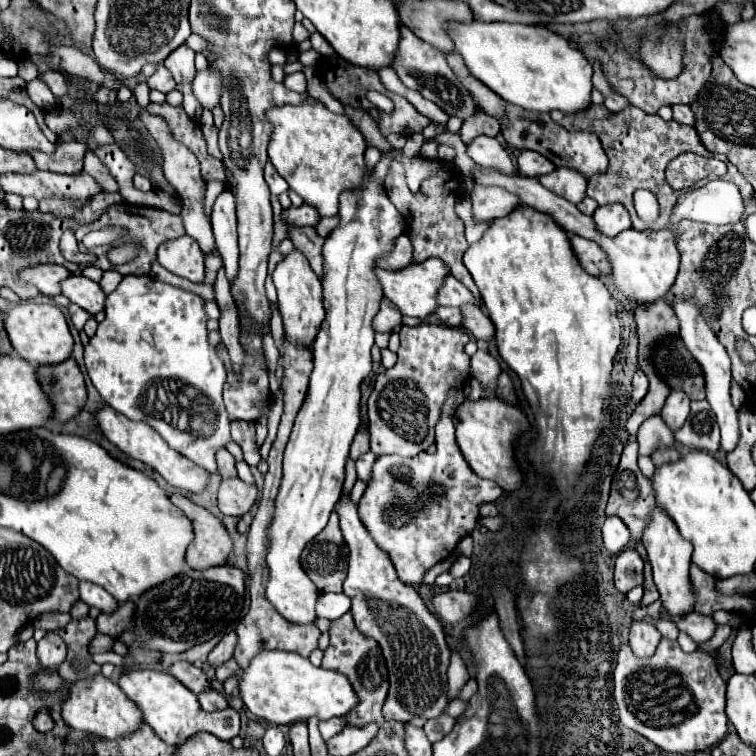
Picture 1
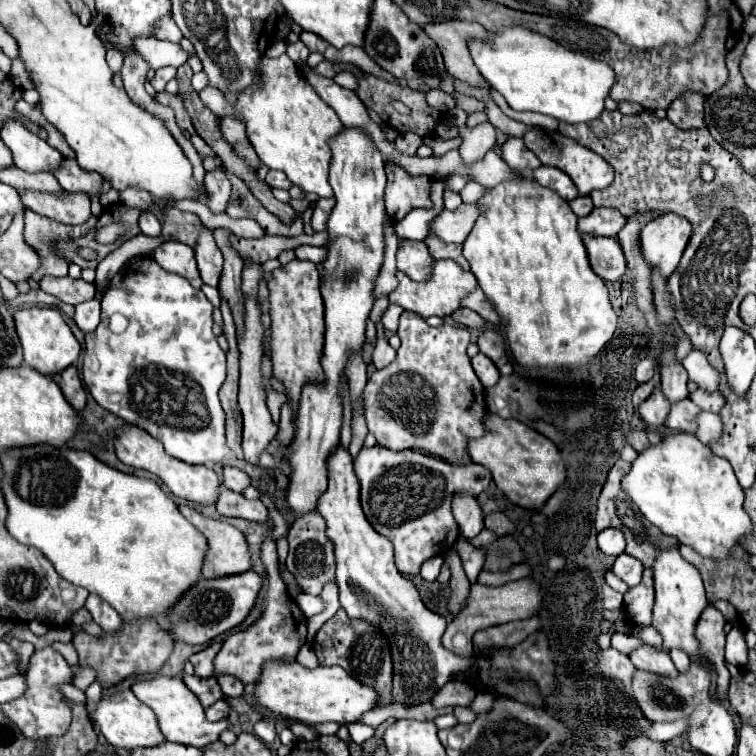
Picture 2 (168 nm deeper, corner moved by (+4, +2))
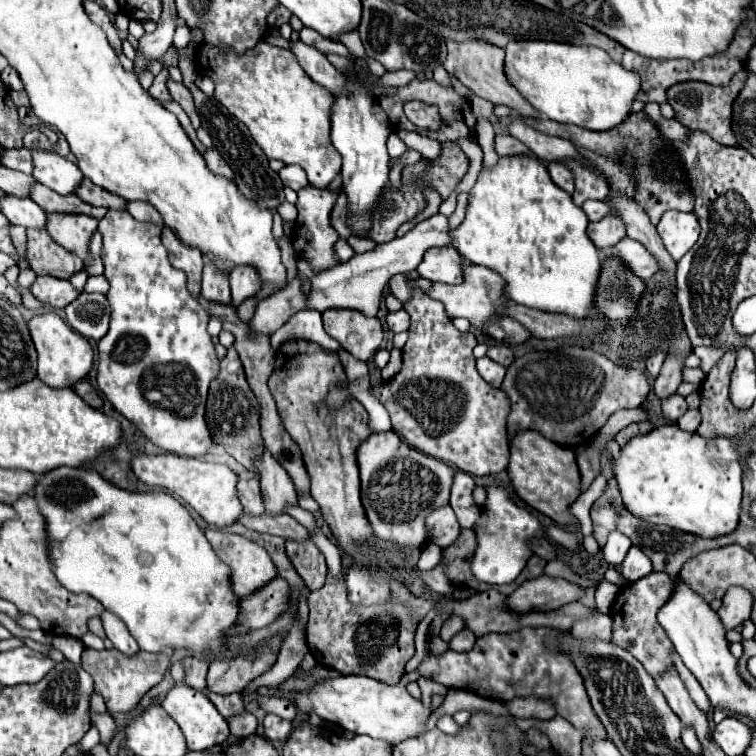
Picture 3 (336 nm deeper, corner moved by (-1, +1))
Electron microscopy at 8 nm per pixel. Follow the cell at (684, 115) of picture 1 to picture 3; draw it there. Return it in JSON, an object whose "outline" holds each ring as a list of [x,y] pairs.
{"outline":[[[745,69],[735,73],[729,85],[725,87],[715,87],[715,85],[699,83],[699,81],[685,81],[667,89],[667,103],[673,107],[675,119],[683,123],[685,127],[689,127],[691,131],[705,131],[711,139],[715,139],[721,145],[739,147],[737,139],[733,137],[731,117],[733,117],[733,101],[737,93],[743,89],[743,85],[745,85]]]}

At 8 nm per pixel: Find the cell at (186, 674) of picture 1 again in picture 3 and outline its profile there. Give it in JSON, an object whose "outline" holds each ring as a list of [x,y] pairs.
{"outline":[[[209,693],[207,697],[213,701],[213,705],[217,707],[217,711],[229,719],[235,717],[237,713],[245,713],[245,705],[243,705],[243,695],[241,693],[233,693],[233,695],[217,695],[217,693]]]}

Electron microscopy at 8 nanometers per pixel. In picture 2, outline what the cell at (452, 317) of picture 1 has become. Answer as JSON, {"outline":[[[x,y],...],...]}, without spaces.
{"outline":[[[458,308],[452,316],[450,316],[456,324],[462,324],[462,326],[468,326],[468,328],[484,328],[486,322],[474,312],[474,310],[468,310],[468,308]]]}

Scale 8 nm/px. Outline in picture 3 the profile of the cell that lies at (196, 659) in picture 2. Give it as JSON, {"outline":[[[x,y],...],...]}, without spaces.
{"outline":[[[185,657],[183,661],[185,661],[183,663],[185,683],[193,689],[205,689],[205,677],[207,677],[209,663],[201,657]]]}

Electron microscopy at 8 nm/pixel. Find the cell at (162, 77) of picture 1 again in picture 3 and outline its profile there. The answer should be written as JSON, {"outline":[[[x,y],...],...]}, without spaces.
{"outline":[[[163,69],[157,77],[155,77],[155,81],[153,81],[153,85],[149,87],[149,93],[157,99],[157,101],[171,101],[171,97],[169,97],[169,91],[167,91],[167,69]]]}

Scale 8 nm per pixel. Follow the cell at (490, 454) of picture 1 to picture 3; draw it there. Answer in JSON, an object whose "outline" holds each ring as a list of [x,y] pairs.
{"outline":[[[521,431],[511,441],[511,463],[507,471],[517,495],[527,505],[551,517],[557,525],[577,525],[577,519],[569,513],[569,507],[581,495],[581,473],[573,449],[565,449],[537,431]]]}

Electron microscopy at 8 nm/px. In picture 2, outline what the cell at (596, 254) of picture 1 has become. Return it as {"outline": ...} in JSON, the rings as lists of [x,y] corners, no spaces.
{"outline":[[[582,236],[582,242],[586,246],[592,270],[602,280],[618,280],[628,272],[622,248],[614,238]]]}

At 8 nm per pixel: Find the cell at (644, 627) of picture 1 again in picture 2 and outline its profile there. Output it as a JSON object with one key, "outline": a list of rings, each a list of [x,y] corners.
{"outline":[[[642,644],[638,646],[632,654],[630,654],[630,660],[636,668],[640,670],[648,670],[648,672],[658,672],[658,674],[676,674],[676,668],[674,668],[674,662],[672,658],[664,652],[664,650],[656,650],[648,644]]]}

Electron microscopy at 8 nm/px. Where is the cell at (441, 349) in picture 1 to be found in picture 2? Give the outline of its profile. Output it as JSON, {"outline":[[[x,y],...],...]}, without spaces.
{"outline":[[[418,314],[400,316],[398,336],[402,346],[392,364],[376,370],[364,388],[364,416],[378,444],[394,452],[418,448],[452,464],[470,462],[466,440],[484,434],[484,388],[472,370],[466,348],[470,332],[450,326],[432,328]]]}

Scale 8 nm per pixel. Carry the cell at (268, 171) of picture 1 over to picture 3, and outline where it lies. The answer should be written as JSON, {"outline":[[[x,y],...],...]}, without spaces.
{"outline":[[[285,165],[285,167],[279,171],[279,177],[281,177],[281,181],[285,183],[285,187],[291,187],[293,191],[299,191],[299,189],[303,189],[305,185],[309,185],[307,175],[305,175],[305,171],[303,171],[299,165]]]}

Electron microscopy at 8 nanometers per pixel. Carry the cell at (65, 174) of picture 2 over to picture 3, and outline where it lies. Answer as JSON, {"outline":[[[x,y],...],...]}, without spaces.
{"outline":[[[83,179],[81,187],[77,189],[77,195],[87,201],[93,207],[105,207],[105,209],[127,209],[127,201],[93,185],[89,179]]]}

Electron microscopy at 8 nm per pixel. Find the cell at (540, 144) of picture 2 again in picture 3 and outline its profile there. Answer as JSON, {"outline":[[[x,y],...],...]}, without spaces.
{"outline":[[[567,161],[565,163],[573,175],[575,175],[575,193],[573,193],[573,203],[575,205],[583,205],[587,199],[605,199],[609,195],[609,187],[607,181],[595,173],[591,173],[589,169]]]}

